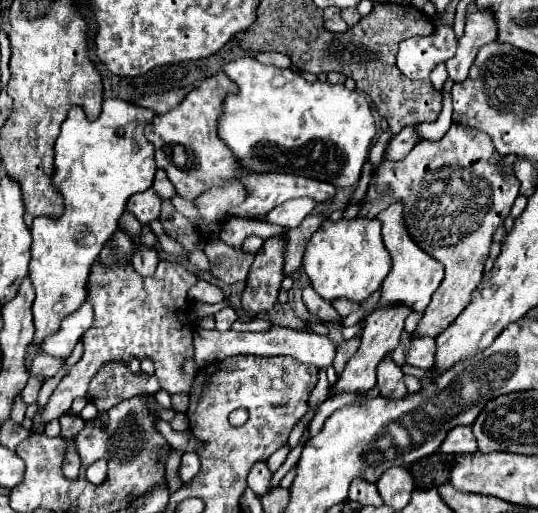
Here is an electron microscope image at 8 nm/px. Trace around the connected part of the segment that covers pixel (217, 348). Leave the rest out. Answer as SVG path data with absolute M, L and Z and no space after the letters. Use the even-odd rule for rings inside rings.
M196 326L194 328L194 360L198 368L210 366L212 362L220 362L230 356L238 354L254 354L254 356L292 356L302 364L312 364L316 368L328 368L334 360L336 346L330 342L328 336L320 336L316 332L298 332L290 328L272 326L268 332L236 332L236 330L206 330Z

